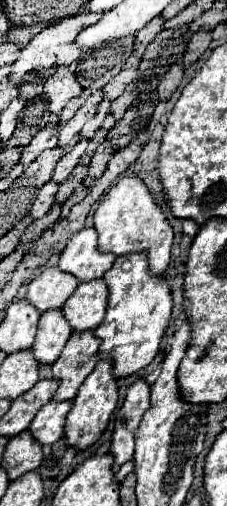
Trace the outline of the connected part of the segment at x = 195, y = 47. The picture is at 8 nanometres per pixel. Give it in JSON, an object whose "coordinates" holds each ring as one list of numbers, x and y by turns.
{"coordinates":[[198,31,196,35,192,35,188,47,186,47,186,53,184,53,184,69,188,69,192,63,196,63,202,53,208,49,210,45,210,31]]}

